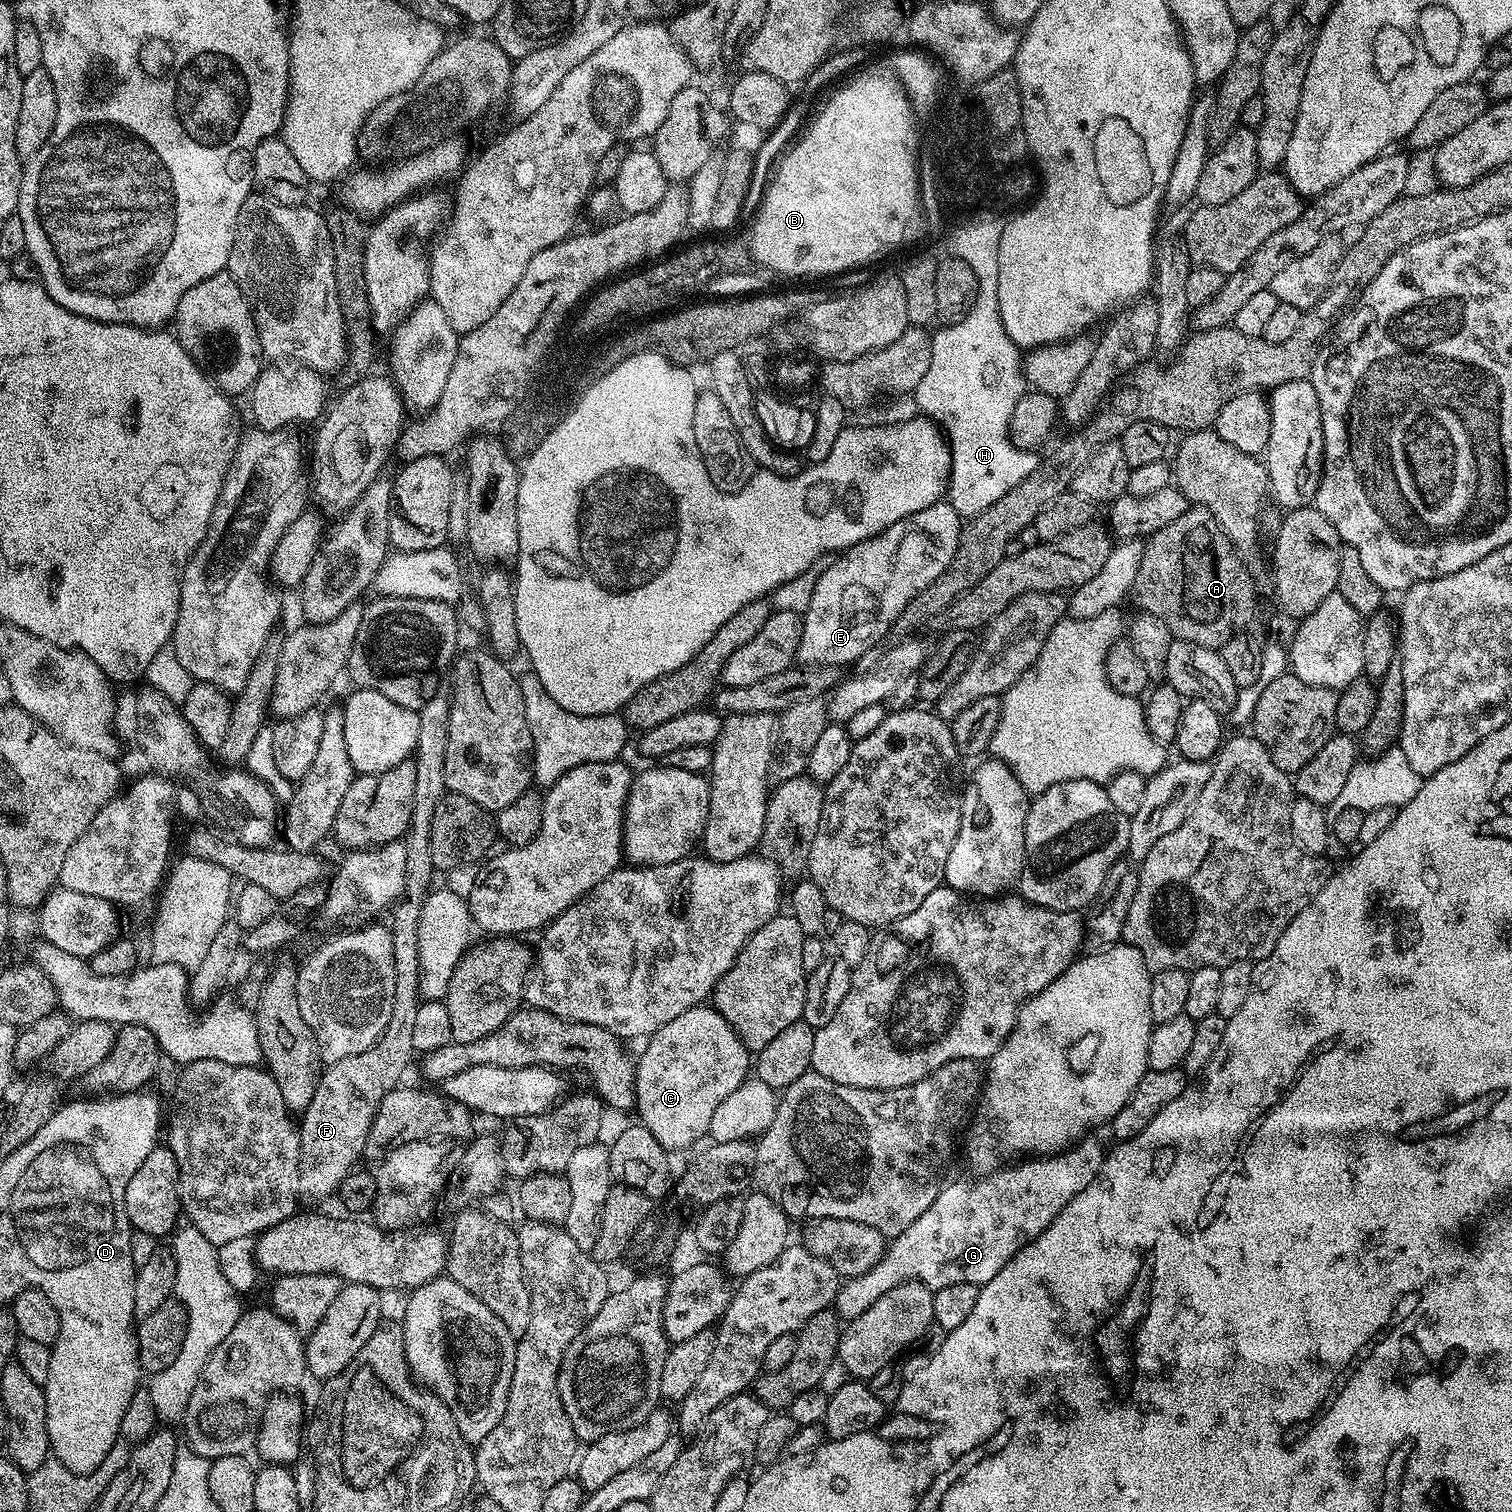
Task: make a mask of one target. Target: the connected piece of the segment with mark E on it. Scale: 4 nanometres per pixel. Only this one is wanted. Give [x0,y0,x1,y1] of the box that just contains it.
[796,502,961,665]

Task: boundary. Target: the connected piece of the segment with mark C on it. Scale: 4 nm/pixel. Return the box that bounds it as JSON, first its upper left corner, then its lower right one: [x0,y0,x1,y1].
[634,1006,750,1154]

